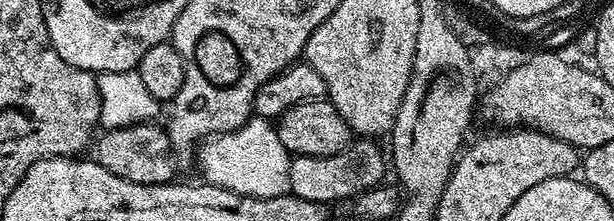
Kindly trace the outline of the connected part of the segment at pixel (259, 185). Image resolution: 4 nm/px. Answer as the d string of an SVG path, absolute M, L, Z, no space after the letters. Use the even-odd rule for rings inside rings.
M254 116L240 129L212 138L212 184L235 191L244 197L278 197L289 192L291 155L283 147L272 120Z

